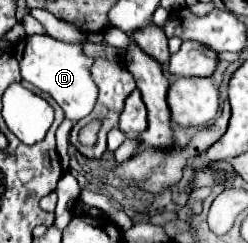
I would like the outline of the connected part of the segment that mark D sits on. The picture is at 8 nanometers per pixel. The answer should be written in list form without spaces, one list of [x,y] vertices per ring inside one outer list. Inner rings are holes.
[[[27,35],[19,41],[19,45],[25,45],[21,51],[19,67],[21,67],[21,77],[41,91],[47,91],[65,111],[65,117],[77,123],[81,117],[87,117],[93,107],[95,99],[99,95],[99,89],[95,87],[95,81],[91,81],[91,65],[93,57],[85,55],[83,45],[87,39],[77,41],[77,43],[67,43],[53,39],[49,35]]]

